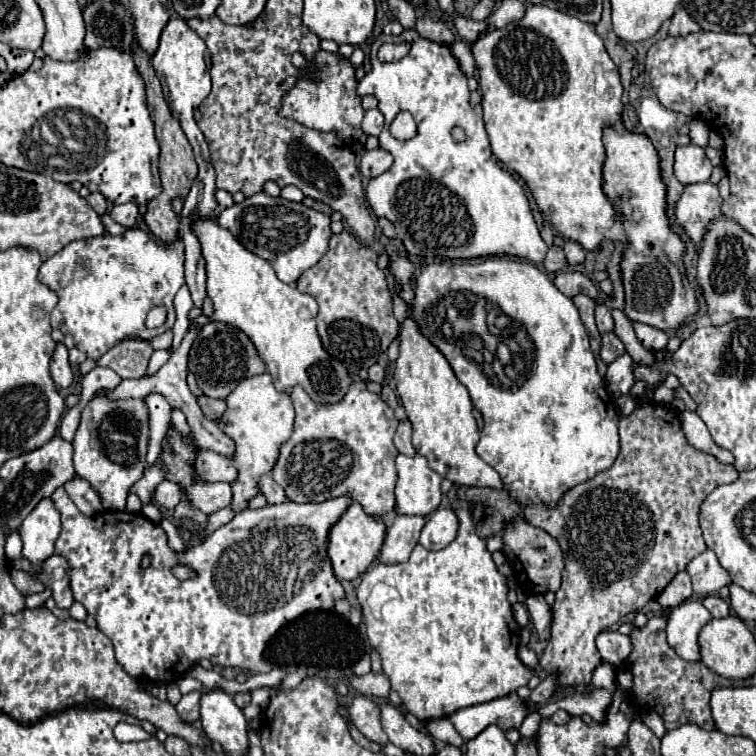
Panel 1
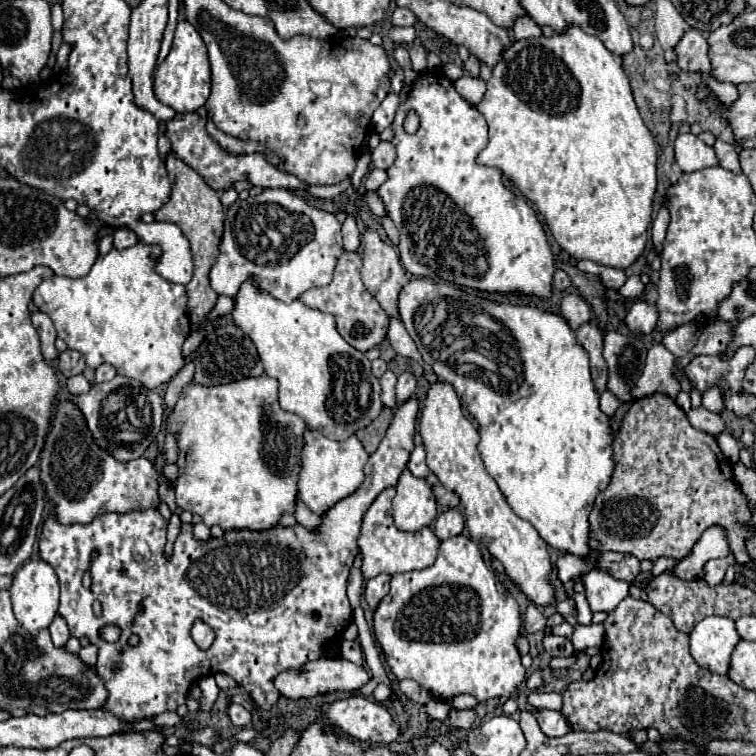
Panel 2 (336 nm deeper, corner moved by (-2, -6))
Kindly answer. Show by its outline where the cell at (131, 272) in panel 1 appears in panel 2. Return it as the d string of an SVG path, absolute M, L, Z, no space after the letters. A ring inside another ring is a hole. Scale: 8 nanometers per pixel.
M137 243L131 249L111 249L105 257L97 257L91 271L81 279L53 275L45 279L33 293L33 303L47 313L57 329L57 335L69 349L83 353L89 367L97 369L101 363L111 363L119 375L141 381L147 389L155 389L173 379L185 365L181 353L183 341L191 333L187 317L187 293L183 285L169 283L153 271L155 247Z

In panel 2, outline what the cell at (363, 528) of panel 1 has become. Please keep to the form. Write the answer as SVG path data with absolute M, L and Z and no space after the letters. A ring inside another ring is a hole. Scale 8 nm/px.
M395 487L383 489L363 517L363 527L361 527L361 537L359 537L359 551L363 553L361 571L363 571L365 579L377 577L381 573L395 575L395 573L401 573L401 571L425 569L425 567L433 565L435 559L437 559L437 551L439 551L441 541L437 539L437 535L433 533L431 527L423 527L417 533L403 533L393 525L391 501L393 501L395 493L397 493Z

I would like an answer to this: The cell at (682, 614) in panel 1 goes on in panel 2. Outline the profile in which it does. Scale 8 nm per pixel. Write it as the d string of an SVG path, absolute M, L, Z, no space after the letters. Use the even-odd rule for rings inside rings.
M705 617L689 635L691 655L699 667L713 673L727 673L731 653L741 641L735 621L729 617Z

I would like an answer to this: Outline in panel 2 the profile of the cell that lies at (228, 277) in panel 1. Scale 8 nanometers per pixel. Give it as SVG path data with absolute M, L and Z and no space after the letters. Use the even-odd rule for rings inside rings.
M245 281L235 297L233 319L255 343L265 373L279 381L281 407L303 417L311 429L345 441L381 413L381 387L371 373L371 361L339 335L329 313L311 309L299 299L287 305Z

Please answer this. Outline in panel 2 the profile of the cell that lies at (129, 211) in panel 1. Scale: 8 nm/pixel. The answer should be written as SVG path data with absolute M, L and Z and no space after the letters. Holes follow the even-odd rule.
M117 229L113 233L113 247L115 249L129 249L137 243L139 239L135 237L135 233L131 229Z

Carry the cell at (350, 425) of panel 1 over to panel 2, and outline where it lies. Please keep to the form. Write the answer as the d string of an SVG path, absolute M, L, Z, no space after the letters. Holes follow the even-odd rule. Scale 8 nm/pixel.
M307 429L303 447L303 469L299 475L299 499L315 515L325 515L337 501L349 497L359 489L359 485L363 483L363 467L367 459L369 455L355 435L347 441L333 441L319 431Z

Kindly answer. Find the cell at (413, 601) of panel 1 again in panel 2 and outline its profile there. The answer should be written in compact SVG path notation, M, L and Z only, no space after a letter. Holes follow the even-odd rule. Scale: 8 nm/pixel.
M463 535L445 539L441 543L437 561L431 567L427 567L423 571L415 571L415 573L395 573L391 577L391 591L387 593L387 597L383 597L383 601L379 603L379 609L375 611L375 635L377 635L379 645L383 647L383 653L387 657L387 665L389 665L391 673L397 679L413 679L413 681L421 683L425 689L429 689L433 693L433 697L439 697L439 699L451 699L459 693L471 693L477 701L487 701L493 697L511 697L513 693L517 693L517 687L525 679L525 667L521 665L521 655L515 647L515 639L517 639L519 631L521 631L521 615L519 615L517 601L507 593L507 589L495 577L495 573L487 567L479 545L473 539L463 537Z

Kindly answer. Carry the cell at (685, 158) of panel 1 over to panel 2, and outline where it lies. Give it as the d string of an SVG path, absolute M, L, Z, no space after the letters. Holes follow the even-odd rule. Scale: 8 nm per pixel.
M687 133L675 139L675 161L683 173L705 169L707 165L717 165L713 147L707 147L697 135Z

